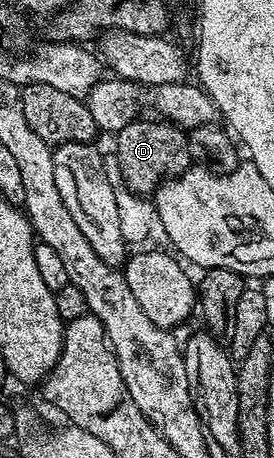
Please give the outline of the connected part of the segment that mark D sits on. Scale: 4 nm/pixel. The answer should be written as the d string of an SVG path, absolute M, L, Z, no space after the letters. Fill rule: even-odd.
M146 119L131 121L114 138L115 150L113 150L113 156L118 161L118 176L123 176L124 183L132 189L131 193L135 195L154 194L161 184L161 179L174 179L184 169L190 169L193 165L193 158L189 151L189 143L187 142L187 133L169 121L162 119L151 120L155 121L146 121Z

